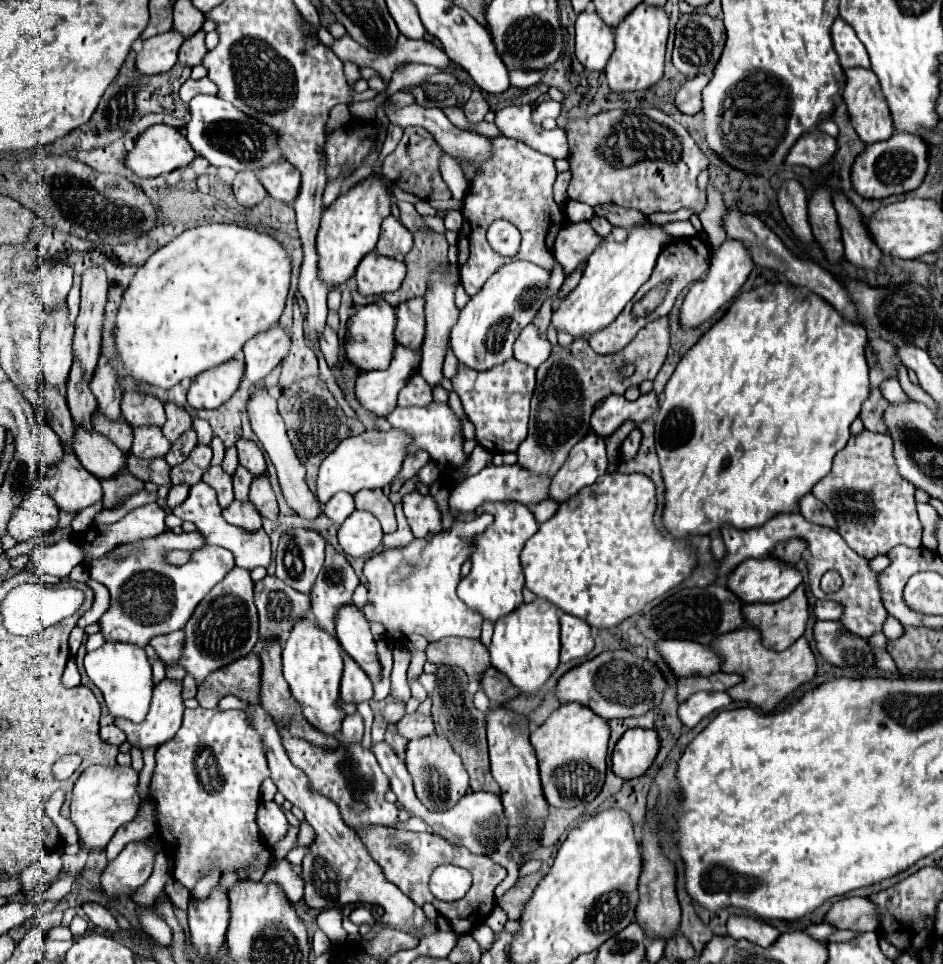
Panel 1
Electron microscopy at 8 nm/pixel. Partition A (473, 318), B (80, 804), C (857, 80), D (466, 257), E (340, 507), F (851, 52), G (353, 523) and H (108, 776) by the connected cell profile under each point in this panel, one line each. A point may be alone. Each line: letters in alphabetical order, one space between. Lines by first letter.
A
B H
C
D
E
F
G

